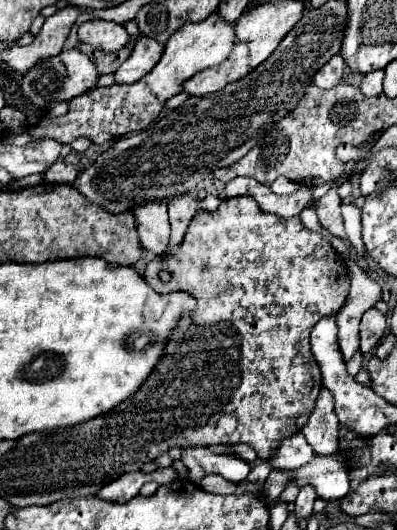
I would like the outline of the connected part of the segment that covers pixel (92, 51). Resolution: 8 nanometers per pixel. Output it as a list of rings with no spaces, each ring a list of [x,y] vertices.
[[[81,42],[77,44],[77,48],[81,52],[85,52],[93,60],[99,74],[113,74],[119,68],[119,64],[123,64],[131,54],[129,46],[125,46],[125,48],[117,50],[117,52],[111,52],[111,54],[105,54],[105,52],[101,52],[101,50],[97,50],[97,48],[89,46],[89,44],[81,44]]]

